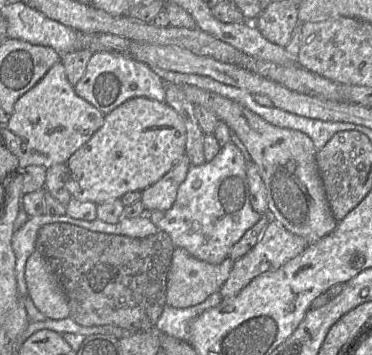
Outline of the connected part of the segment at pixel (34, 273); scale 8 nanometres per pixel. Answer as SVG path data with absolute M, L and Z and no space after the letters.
M37 250L29 256L25 267L28 296L47 318L69 317L67 297L46 258Z

